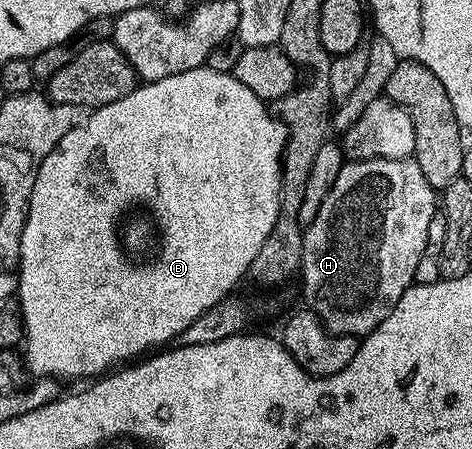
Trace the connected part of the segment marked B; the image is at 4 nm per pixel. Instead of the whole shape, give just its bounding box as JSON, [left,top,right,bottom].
[17,67,287,382]

